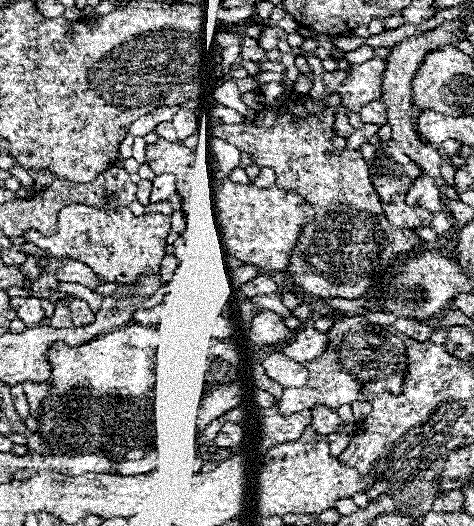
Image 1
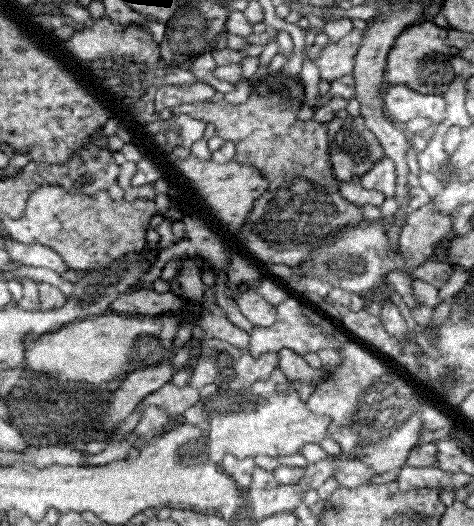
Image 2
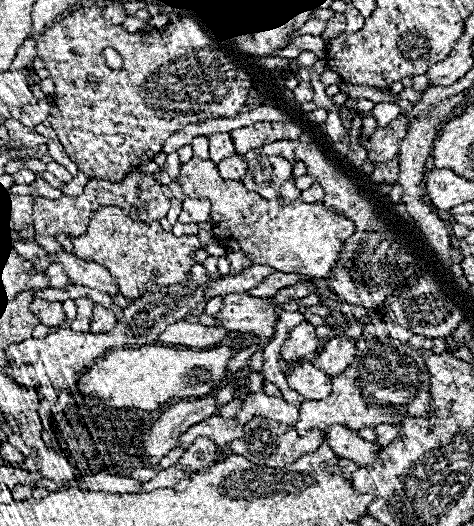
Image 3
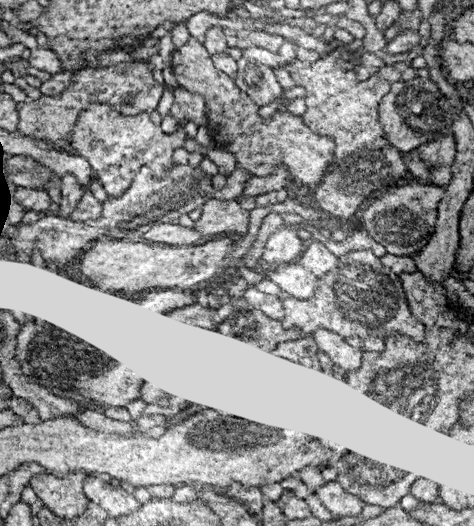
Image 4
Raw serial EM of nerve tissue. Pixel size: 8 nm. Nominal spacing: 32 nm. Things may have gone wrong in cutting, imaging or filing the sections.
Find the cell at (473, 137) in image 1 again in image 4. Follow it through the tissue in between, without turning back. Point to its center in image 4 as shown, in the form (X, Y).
(464, 63)

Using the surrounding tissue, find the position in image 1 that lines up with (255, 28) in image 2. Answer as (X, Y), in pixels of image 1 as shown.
(271, 54)

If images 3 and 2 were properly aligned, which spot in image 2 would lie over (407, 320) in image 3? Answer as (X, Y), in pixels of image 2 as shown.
(325, 275)

